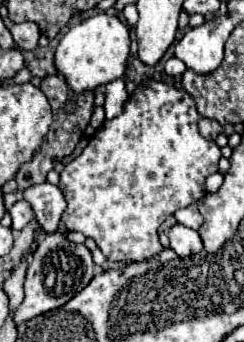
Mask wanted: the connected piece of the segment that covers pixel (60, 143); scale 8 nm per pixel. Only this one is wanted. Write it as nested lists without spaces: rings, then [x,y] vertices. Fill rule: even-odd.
[[[50,75],[50,77],[44,77],[42,81],[42,93],[48,97],[50,101],[50,107],[52,107],[52,115],[54,115],[54,121],[50,125],[50,131],[48,135],[44,137],[42,141],[42,149],[38,151],[38,155],[20,167],[18,175],[16,175],[16,183],[18,183],[18,189],[24,191],[26,187],[34,185],[34,183],[46,183],[46,175],[50,169],[54,169],[54,161],[62,161],[64,157],[72,155],[72,151],[76,149],[80,137],[84,135],[84,129],[88,127],[90,123],[90,117],[96,109],[94,105],[94,91],[82,91],[82,93],[76,93],[68,87],[66,79],[62,79],[60,75]]]

